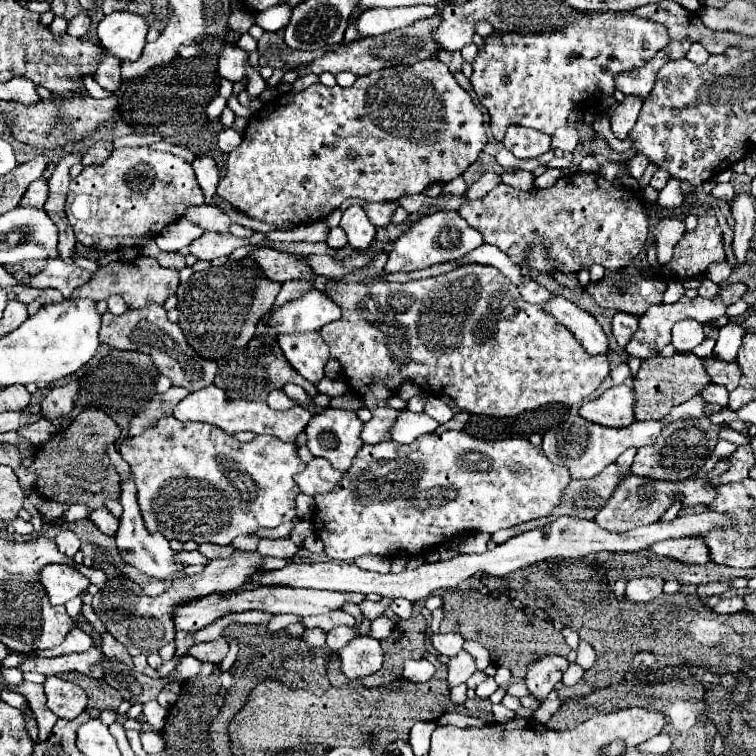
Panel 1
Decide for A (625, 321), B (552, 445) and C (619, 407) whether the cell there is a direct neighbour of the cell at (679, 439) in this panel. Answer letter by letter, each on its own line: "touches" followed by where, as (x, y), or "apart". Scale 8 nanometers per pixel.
A: apart
B: touches (663, 428)
C: apart

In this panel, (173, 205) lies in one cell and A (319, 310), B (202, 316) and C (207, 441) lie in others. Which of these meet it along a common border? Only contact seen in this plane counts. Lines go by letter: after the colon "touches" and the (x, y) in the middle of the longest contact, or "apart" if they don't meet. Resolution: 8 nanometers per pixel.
A: apart
B: apart
C: apart

